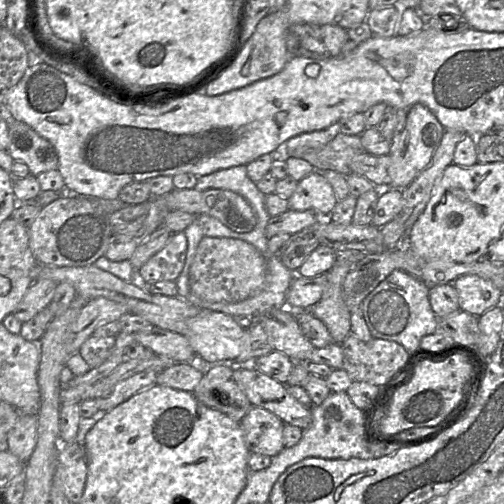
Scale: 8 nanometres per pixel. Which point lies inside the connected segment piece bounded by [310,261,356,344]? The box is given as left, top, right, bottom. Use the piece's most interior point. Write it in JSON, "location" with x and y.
{"location":[331,310]}

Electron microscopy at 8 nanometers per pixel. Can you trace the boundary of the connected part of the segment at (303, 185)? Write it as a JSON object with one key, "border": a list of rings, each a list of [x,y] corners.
{"border":[[[313,171],[298,182],[288,202],[292,210],[313,211],[321,217],[329,217],[338,199],[324,174]]]}

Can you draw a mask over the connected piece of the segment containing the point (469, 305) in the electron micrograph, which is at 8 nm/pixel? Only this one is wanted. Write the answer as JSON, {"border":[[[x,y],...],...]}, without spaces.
{"border":[[[474,274],[462,275],[452,283],[458,295],[460,309],[474,316],[501,305],[502,291],[491,281]]]}

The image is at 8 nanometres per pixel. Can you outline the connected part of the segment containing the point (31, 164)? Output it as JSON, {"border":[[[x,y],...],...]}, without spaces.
{"border":[[[16,119],[10,128],[8,152],[15,161],[24,162],[32,175],[58,170],[59,157],[55,147],[31,126]]]}

